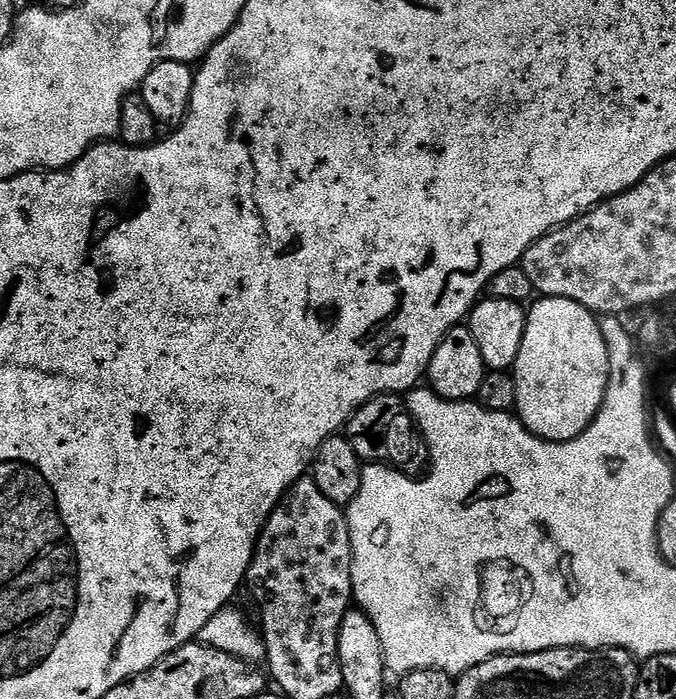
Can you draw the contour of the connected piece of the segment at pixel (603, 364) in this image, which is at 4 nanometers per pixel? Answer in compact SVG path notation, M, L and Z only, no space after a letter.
M553 296L537 299L527 314L526 334L514 369L518 386L515 415L544 440L573 440L592 425L608 389L608 351L599 319L570 298Z

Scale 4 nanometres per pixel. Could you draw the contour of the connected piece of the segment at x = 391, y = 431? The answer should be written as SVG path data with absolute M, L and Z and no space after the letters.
M385 394L368 400L352 415L346 425L350 446L360 455L361 461L389 466L408 464L422 449L422 437L416 420L408 413L408 405L399 395Z

